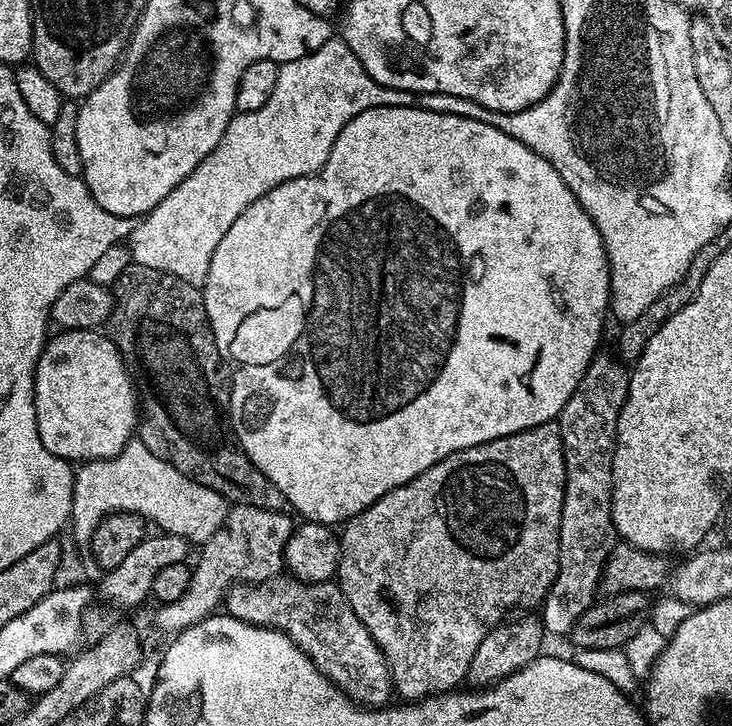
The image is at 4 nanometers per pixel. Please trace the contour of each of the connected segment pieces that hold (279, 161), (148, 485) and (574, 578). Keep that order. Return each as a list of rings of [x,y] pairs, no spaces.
[[[343,38],[333,39],[331,48],[332,52],[313,48],[302,58],[286,62],[278,74],[278,86],[274,94],[270,94],[270,102],[258,110],[237,112],[222,142],[208,155],[208,159],[203,160],[184,179],[184,183],[166,194],[166,198],[133,227],[130,249],[137,265],[140,263],[155,274],[173,276],[187,284],[203,285],[206,274],[212,270],[214,250],[219,249],[218,242],[230,226],[238,222],[245,208],[251,208],[254,202],[265,199],[267,193],[275,192],[279,184],[300,181],[306,175],[304,156],[317,156],[321,161],[330,158],[330,150],[338,143],[342,130],[358,114],[413,107],[413,93],[399,92],[397,88],[387,88],[374,82]]]
[[[138,438],[128,441],[119,455],[109,460],[84,462],[75,469],[72,482],[70,532],[84,542],[91,541],[102,520],[115,512],[132,512],[157,524],[160,532],[186,537],[190,542],[210,539],[228,520],[229,501],[180,473],[171,459],[163,460]]]
[[[604,354],[597,355],[574,394],[570,394],[566,407],[558,412],[566,462],[560,544],[568,544],[568,627],[571,630],[597,601],[605,563],[618,542],[612,521],[612,459],[618,418],[628,397],[628,377],[627,371],[623,372]]]

